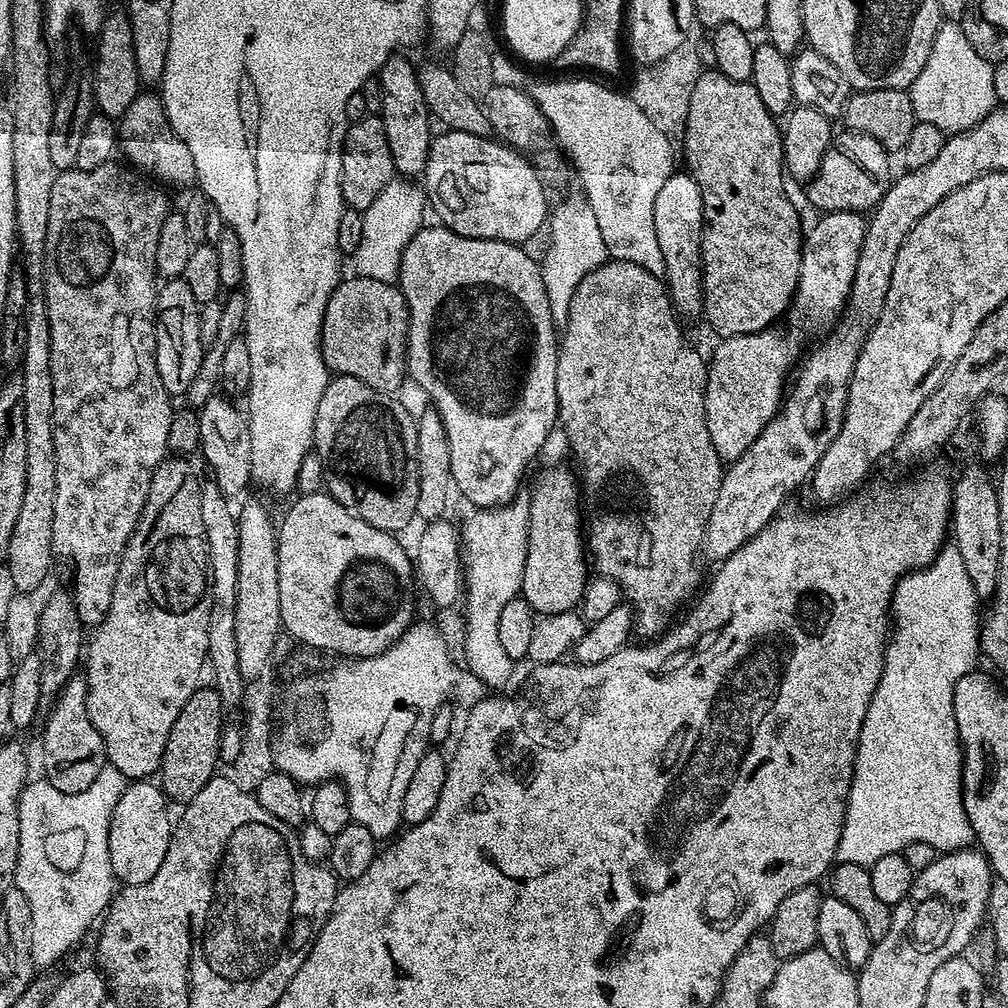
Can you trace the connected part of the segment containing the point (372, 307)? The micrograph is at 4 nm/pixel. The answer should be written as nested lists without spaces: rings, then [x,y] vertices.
[[[359,274],[341,279],[324,311],[322,347],[329,373],[358,378],[374,390],[396,394],[408,371],[408,303],[399,287]]]

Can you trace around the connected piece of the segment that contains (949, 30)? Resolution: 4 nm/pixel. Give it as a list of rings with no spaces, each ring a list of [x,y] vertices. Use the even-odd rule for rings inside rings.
[[[941,23],[938,34],[934,38],[934,46],[930,50],[930,58],[926,58],[926,66],[922,66],[922,74],[918,74],[918,78],[912,83],[910,89],[917,121],[930,122],[946,134],[959,134],[985,120],[998,104],[994,94],[992,70],[993,65],[987,64],[974,50],[974,46],[966,42],[966,34],[960,29],[959,23]]]

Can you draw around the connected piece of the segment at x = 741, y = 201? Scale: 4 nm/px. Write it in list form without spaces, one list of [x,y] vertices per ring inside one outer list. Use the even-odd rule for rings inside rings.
[[[715,70],[701,71],[698,82],[694,82],[694,90],[690,94],[690,110],[688,120],[684,124],[682,141],[684,140],[684,156],[688,159],[687,171],[692,173],[694,182],[698,182],[698,190],[702,190],[704,203],[704,237],[702,238],[702,262],[704,263],[704,303],[702,305],[703,319],[708,319],[708,324],[717,332],[717,337],[741,336],[754,334],[773,327],[772,324],[784,311],[789,311],[793,303],[798,278],[800,277],[800,253],[802,251],[802,228],[800,232],[800,216],[796,213],[794,205],[788,201],[784,193],[784,180],[786,181],[786,165],[784,162],[784,141],[782,128],[777,117],[762,106],[762,98],[758,98],[758,90],[747,80],[726,78],[726,74]]]

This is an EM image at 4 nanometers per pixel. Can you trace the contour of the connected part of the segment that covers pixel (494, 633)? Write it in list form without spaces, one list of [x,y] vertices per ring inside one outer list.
[[[517,495],[499,508],[481,508],[462,524],[462,563],[464,566],[464,660],[463,667],[473,672],[488,690],[504,690],[512,676],[514,661],[498,639],[498,618],[506,602],[522,592],[522,578],[528,553],[528,523],[531,499]]]

